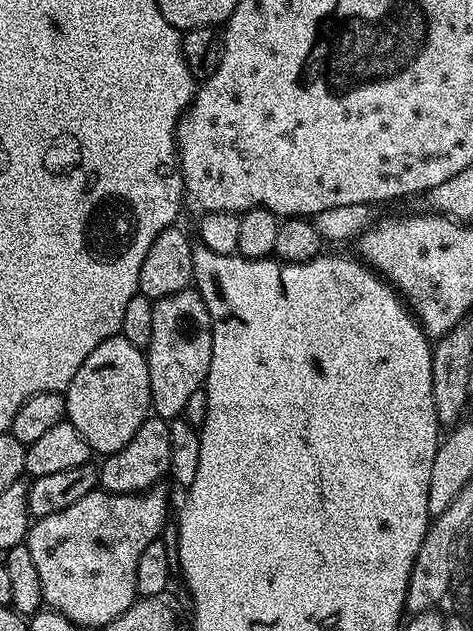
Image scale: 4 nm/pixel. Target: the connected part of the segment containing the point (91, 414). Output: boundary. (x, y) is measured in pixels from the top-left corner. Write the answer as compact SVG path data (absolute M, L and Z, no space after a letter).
M116 336L105 340L101 344L97 344L97 348L93 348L93 352L89 352L89 356L85 356L85 364L81 364L81 368L77 368L77 376L73 376L73 380L67 385L65 397L67 400L66 421L71 422L73 428L77 428L77 432L81 432L81 436L85 436L85 440L91 445L92 451L96 455L106 456L117 452L121 448L125 448L125 444L129 444L129 440L133 440L133 436L137 436L137 428L141 428L141 424L145 424L145 420L152 413L149 368L147 367L146 353L140 347L129 344L129 340L125 340L122 336Z

